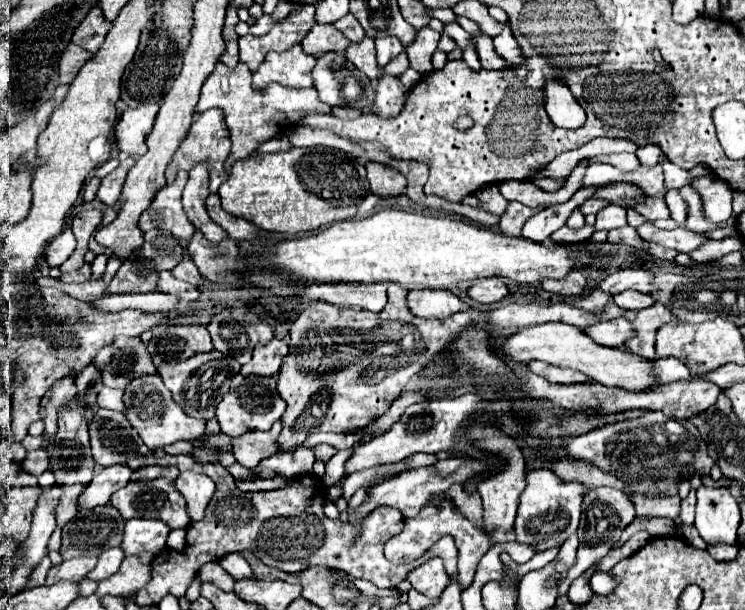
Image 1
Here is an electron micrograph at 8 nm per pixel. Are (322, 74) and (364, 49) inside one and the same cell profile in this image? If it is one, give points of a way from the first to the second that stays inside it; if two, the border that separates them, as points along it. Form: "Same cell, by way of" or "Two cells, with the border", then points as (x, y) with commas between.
Two cells, with the border (343, 52), (346, 60), (349, 60), (360, 72), (363, 72), (374, 82)

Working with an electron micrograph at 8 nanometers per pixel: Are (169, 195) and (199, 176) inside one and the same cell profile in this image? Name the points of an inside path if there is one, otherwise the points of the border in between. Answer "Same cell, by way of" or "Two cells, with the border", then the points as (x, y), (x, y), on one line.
Two cells, with the border (189, 171), (189, 180), (184, 188), (181, 203), (188, 220), (197, 229)

